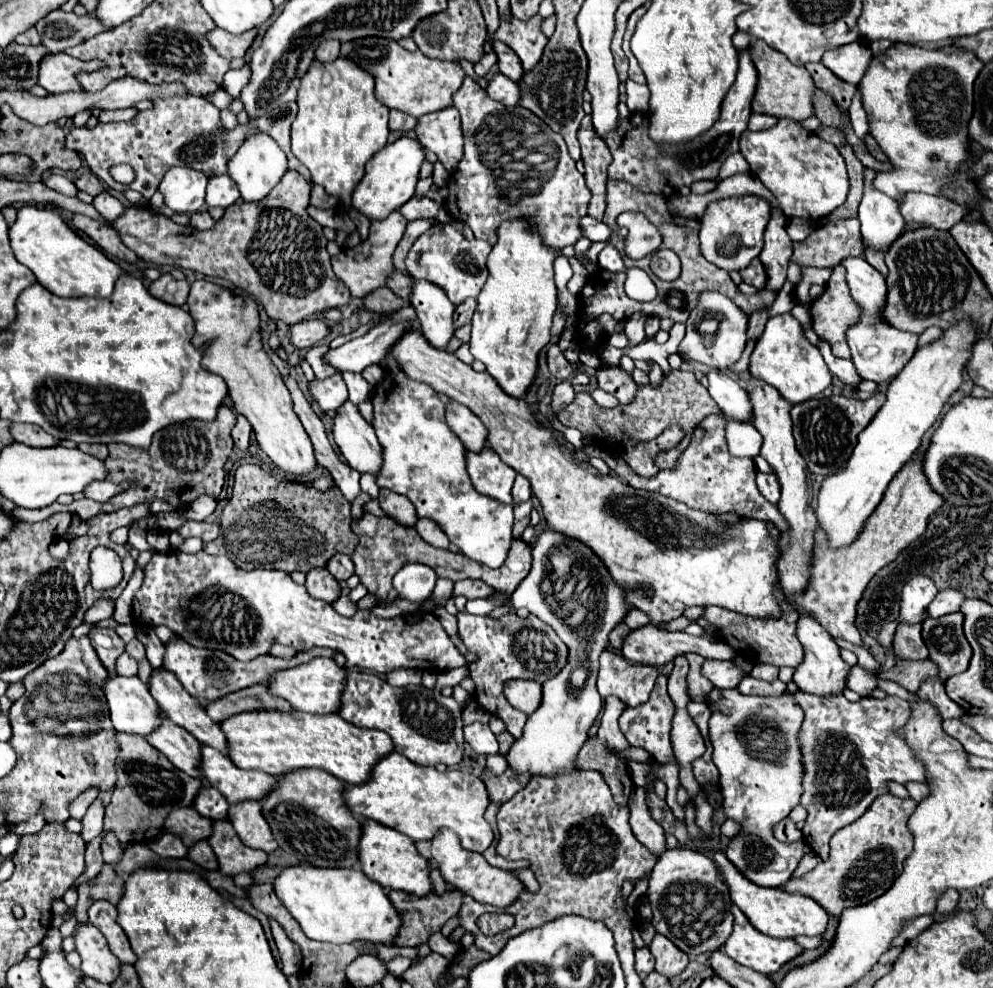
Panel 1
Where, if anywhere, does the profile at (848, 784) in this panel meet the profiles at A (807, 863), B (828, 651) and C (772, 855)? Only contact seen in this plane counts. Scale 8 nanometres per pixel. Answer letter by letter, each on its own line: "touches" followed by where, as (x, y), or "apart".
A: touches (817, 855)
B: touches (819, 695)
C: touches (800, 744)

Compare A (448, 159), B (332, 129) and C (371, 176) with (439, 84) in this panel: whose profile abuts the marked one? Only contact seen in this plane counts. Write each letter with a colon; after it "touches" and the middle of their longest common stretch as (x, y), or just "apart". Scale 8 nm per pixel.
A: touches (434, 111)
B: touches (373, 78)
C: apart

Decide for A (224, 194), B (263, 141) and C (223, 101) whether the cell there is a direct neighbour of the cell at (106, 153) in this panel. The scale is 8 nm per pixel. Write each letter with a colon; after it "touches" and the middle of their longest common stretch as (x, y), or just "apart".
A: touches (217, 174)
B: touches (238, 149)
C: touches (212, 103)

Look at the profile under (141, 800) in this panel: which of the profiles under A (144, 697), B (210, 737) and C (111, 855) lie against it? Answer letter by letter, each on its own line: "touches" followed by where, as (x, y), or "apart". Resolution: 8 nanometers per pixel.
A: touches (131, 733)
B: apart
C: touches (116, 836)

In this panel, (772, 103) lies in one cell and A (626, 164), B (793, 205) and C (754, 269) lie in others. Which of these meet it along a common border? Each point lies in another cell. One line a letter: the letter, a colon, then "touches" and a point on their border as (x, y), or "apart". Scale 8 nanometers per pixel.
A: touches (756, 80)
B: touches (789, 118)
C: apart

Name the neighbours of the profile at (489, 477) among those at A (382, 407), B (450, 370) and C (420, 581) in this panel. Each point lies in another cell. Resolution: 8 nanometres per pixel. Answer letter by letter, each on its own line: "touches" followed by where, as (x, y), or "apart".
A: touches (477, 489)
B: touches (502, 460)
C: apart

